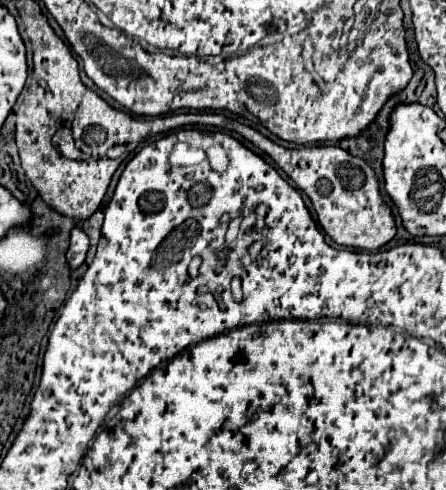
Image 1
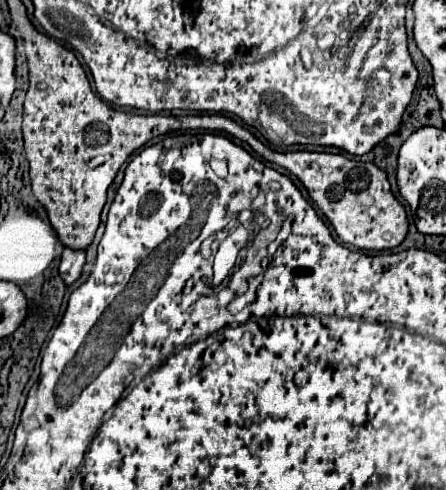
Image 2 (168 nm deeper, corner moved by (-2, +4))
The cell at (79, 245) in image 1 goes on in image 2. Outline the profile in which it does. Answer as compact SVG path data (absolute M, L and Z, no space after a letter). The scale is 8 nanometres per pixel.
M65 249L59 263L59 275L65 281L65 285L73 285L81 277L81 269L85 263L85 251L73 251Z

